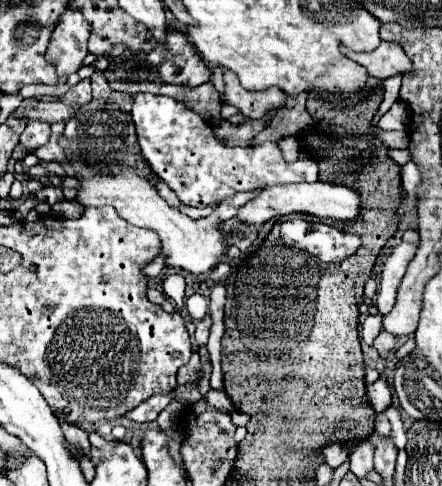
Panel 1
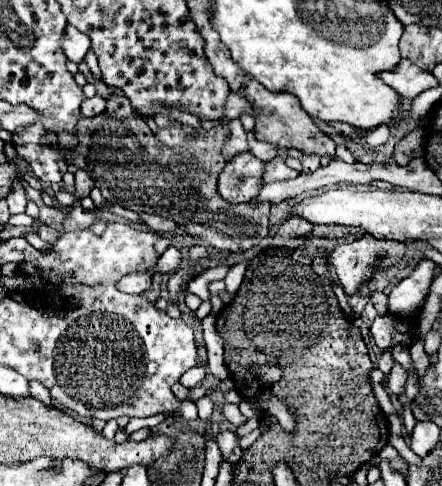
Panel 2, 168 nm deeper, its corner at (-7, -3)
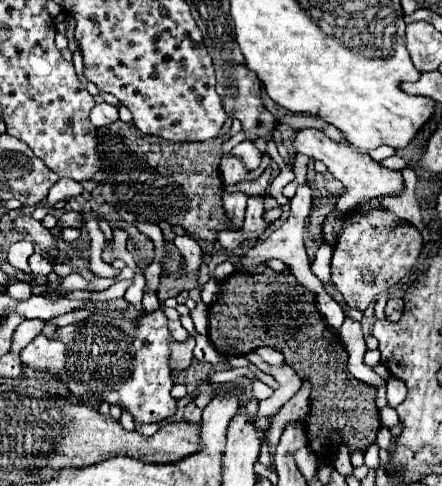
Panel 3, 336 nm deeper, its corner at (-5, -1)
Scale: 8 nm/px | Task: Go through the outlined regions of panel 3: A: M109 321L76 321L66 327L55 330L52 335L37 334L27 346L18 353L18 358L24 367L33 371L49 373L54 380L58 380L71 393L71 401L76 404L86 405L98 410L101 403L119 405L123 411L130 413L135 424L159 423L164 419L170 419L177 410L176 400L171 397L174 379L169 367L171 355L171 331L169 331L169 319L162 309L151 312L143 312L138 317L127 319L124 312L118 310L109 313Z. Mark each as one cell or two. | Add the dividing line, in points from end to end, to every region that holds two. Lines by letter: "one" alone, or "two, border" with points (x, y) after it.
A: one

